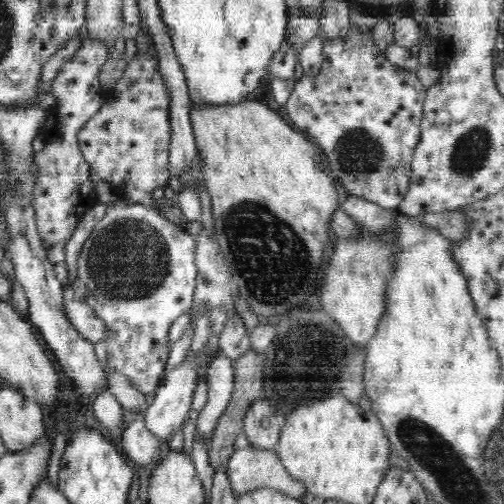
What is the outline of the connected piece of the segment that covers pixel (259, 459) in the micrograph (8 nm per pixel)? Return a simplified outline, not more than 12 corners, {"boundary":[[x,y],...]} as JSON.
{"boundary":[[235,449],[226,466],[238,498],[260,487],[303,498],[274,449]]}

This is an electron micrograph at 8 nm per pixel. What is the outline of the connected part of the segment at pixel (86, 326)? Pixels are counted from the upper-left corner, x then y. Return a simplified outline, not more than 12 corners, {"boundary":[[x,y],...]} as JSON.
{"boundary":[[64,299],[63,312],[96,345],[100,319],[86,301]]}

